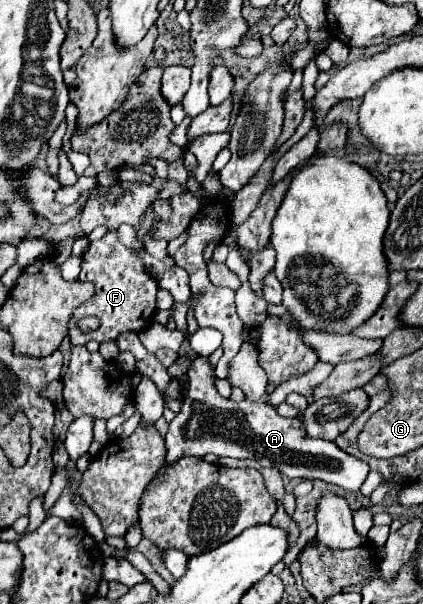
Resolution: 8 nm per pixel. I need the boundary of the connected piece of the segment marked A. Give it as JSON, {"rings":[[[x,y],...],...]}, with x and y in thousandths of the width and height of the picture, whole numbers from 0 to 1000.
{"rings":[[[489,591],[456,594],[447,604],[447,614],[442,614],[442,624],[447,624],[447,647],[437,654],[433,674],[404,697],[400,714],[390,720],[390,740],[395,740],[390,770],[409,770],[428,757],[485,757],[489,750],[504,750],[513,757],[608,760],[622,773],[645,773],[688,793],[754,793],[768,800],[797,803],[816,813],[853,810],[858,796],[868,793],[868,767],[858,767],[844,757],[820,753],[783,730],[730,724],[721,717],[721,704],[712,704],[707,694],[674,694],[645,674],[636,674],[626,667],[608,667],[608,664],[589,664],[589,661],[556,667],[546,661],[527,661],[508,644],[508,613]]]}

